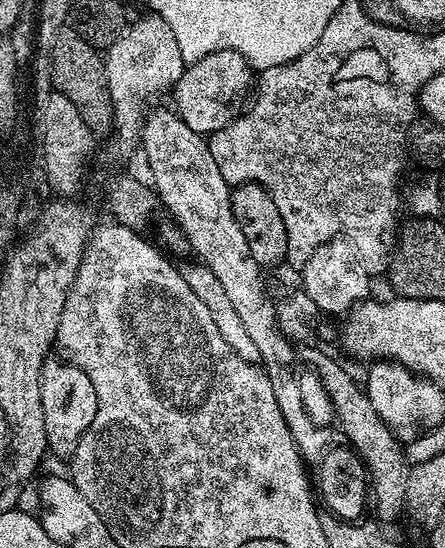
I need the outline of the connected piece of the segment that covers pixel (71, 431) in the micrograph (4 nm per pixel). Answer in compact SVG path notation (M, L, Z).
M49 355L41 368L43 429L46 430L51 455L69 461L75 454L82 434L94 422L98 410L98 394L94 394L94 382L78 366L69 364L59 355Z

